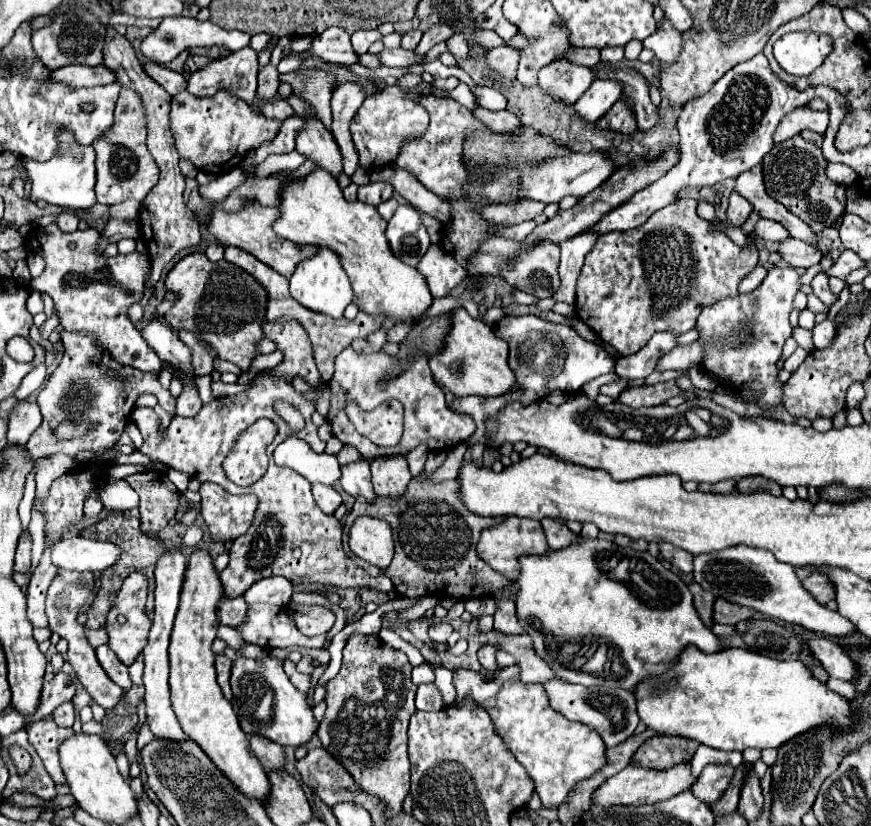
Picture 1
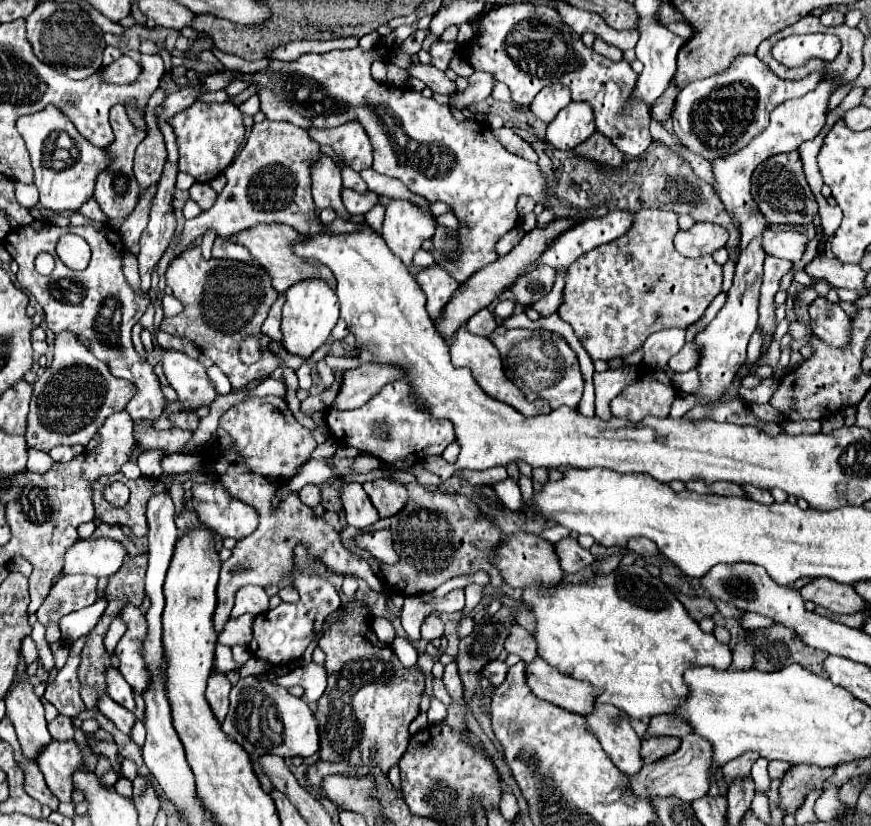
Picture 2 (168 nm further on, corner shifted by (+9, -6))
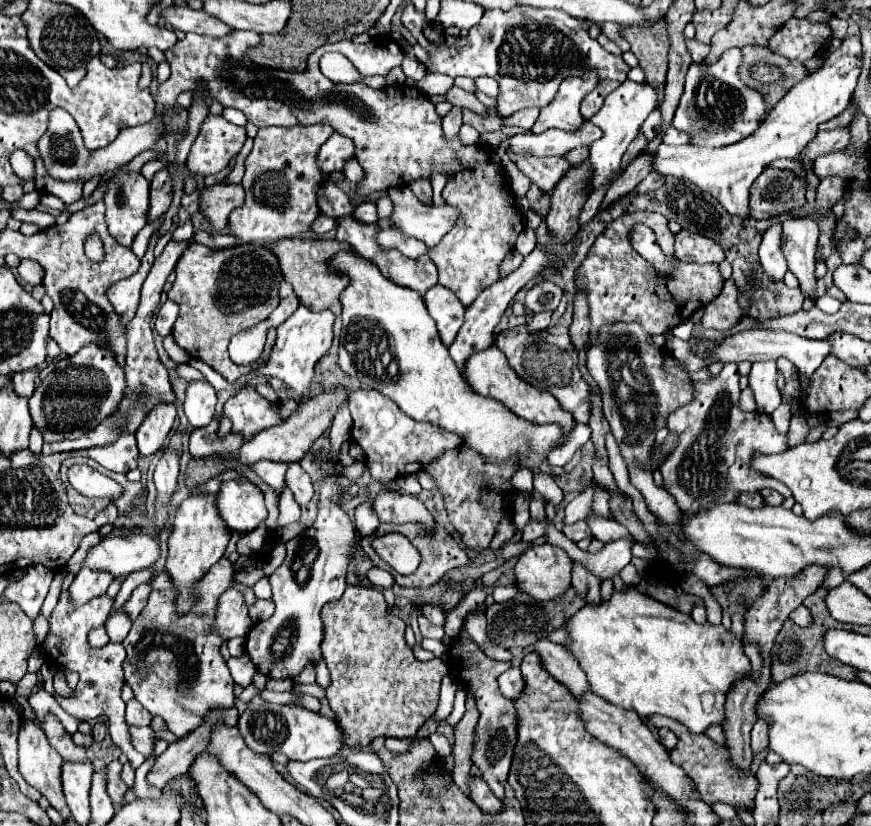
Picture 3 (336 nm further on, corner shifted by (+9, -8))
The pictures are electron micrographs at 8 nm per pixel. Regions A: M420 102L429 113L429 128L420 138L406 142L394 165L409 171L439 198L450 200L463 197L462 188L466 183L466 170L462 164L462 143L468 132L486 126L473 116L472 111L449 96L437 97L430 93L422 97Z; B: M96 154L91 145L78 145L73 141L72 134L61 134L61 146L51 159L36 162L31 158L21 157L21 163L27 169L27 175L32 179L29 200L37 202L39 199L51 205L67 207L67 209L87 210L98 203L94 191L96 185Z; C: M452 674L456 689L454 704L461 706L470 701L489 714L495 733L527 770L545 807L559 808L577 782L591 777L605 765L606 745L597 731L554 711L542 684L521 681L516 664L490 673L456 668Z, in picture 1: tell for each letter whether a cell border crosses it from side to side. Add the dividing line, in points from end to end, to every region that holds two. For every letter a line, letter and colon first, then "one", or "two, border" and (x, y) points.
A: one
B: one
C: one

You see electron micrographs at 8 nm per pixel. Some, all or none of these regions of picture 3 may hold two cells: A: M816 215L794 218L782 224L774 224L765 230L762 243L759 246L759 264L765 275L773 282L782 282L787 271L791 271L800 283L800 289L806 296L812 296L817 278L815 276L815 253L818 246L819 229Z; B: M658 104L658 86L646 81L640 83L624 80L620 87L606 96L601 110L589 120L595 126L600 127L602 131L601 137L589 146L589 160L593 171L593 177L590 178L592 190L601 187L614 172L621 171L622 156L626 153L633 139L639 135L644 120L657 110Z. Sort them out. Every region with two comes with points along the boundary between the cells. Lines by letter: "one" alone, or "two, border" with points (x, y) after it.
A: two, border (782, 224), (780, 249), (789, 269)
B: one

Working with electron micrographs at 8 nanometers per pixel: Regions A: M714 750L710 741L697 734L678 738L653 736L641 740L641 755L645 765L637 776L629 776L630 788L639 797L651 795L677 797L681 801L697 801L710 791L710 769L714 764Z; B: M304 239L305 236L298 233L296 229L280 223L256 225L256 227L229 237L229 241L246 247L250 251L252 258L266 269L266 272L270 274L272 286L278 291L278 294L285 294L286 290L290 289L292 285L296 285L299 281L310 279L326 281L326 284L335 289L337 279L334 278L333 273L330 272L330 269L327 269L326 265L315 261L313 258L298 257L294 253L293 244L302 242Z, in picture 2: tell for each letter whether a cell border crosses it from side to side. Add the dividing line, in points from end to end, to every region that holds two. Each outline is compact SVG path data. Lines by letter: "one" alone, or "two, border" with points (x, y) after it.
A: two, border (681, 738), (678, 748), (674, 752), (645, 764)
B: one

